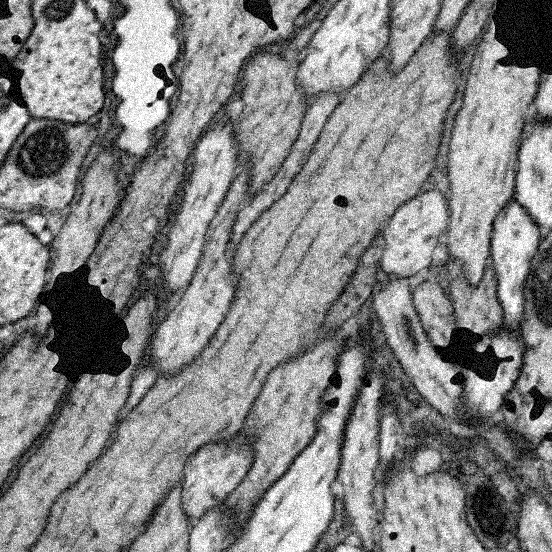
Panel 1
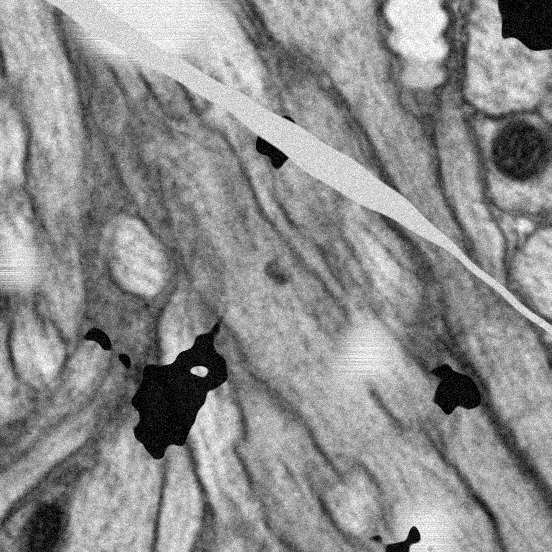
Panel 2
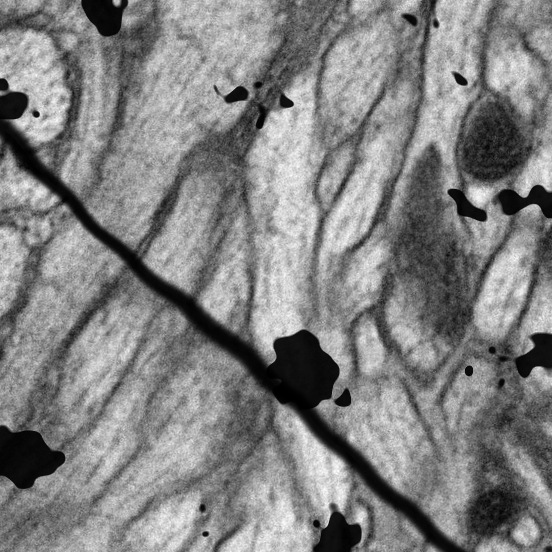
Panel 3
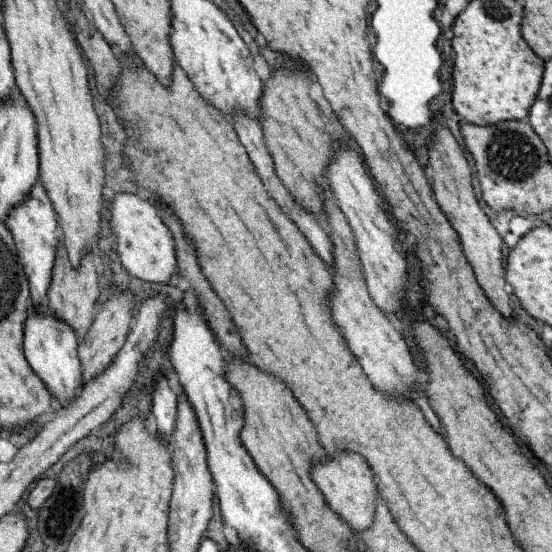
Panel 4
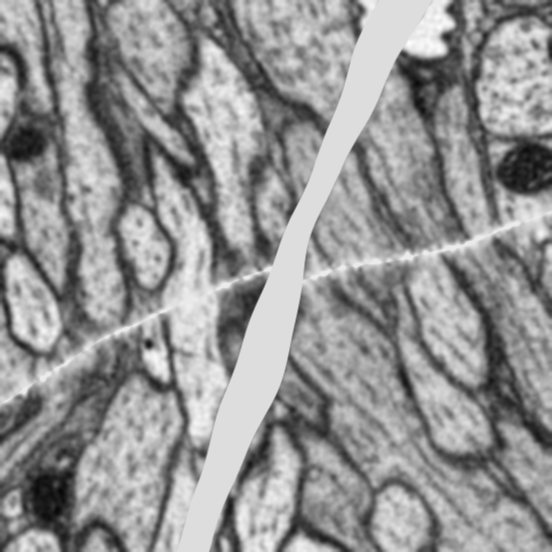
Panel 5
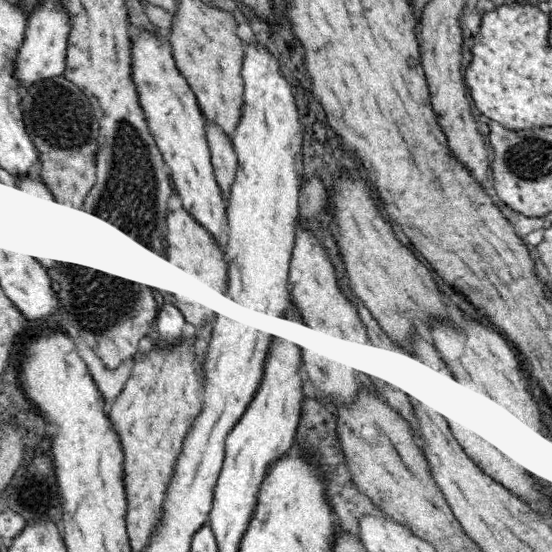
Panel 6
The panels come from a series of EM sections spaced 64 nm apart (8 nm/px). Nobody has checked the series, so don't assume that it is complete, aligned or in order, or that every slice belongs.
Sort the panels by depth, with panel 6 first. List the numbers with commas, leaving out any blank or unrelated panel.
6, 3, 5, 2, 4, 1

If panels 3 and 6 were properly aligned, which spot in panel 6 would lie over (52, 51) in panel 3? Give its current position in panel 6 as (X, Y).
(483, 28)

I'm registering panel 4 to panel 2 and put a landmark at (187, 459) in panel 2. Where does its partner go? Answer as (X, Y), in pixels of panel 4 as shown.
(196, 446)

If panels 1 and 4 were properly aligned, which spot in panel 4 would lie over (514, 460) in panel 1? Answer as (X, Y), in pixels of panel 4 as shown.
(37, 460)

